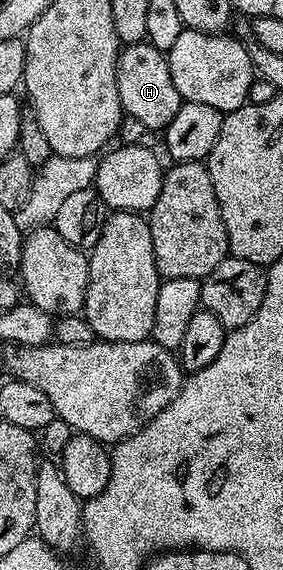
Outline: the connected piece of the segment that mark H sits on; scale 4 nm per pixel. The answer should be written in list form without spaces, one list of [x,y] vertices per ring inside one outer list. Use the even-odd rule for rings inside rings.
[[[147,40],[121,49],[116,79],[120,107],[124,109],[127,117],[142,120],[146,128],[162,132],[170,124],[170,120],[178,116],[182,99],[178,88],[174,88],[174,76],[170,76],[168,55],[165,51],[151,46]]]

